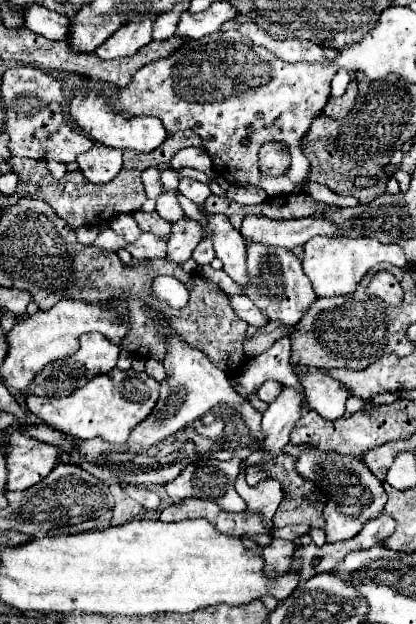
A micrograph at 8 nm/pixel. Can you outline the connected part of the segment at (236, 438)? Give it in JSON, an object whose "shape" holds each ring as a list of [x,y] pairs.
{"shape":[[[164,324],[164,326],[160,326],[160,330],[158,330],[158,336],[162,338],[162,342],[166,342],[168,344],[168,354],[166,354],[166,358],[164,358],[164,368],[166,368],[166,378],[160,382],[160,400],[158,400],[158,404],[156,404],[156,408],[154,408],[154,412],[142,422],[142,424],[138,424],[134,430],[132,430],[132,434],[130,434],[130,438],[128,438],[128,442],[126,444],[110,444],[110,442],[104,442],[104,440],[100,440],[100,438],[94,438],[94,440],[78,440],[78,444],[76,444],[76,448],[74,448],[74,452],[72,454],[62,454],[60,456],[60,462],[66,462],[66,464],[76,464],[76,466],[80,466],[80,468],[84,468],[86,472],[90,472],[90,474],[94,474],[96,478],[100,478],[100,480],[118,480],[118,482],[130,482],[130,484],[136,484],[136,486],[150,486],[150,484],[160,484],[160,486],[164,486],[164,484],[168,484],[168,482],[172,482],[188,464],[194,464],[194,462],[200,462],[200,460],[204,460],[204,458],[216,458],[216,460],[230,460],[232,456],[236,456],[236,458],[248,458],[254,450],[258,450],[258,446],[264,442],[264,434],[260,434],[260,420],[262,420],[262,414],[246,400],[246,398],[242,398],[240,394],[236,394],[234,392],[234,388],[232,388],[232,384],[230,384],[230,380],[228,380],[228,376],[220,370],[220,368],[216,368],[216,366],[212,366],[210,364],[210,360],[204,356],[204,352],[200,352],[200,350],[196,350],[196,348],[192,348],[192,346],[188,346],[184,340],[180,340],[180,336],[176,336],[170,328],[168,328],[168,324]]]}

